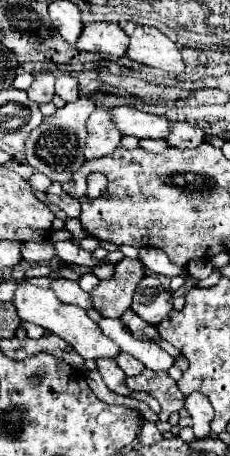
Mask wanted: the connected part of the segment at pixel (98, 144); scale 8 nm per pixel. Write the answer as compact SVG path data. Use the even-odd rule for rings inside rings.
M107 107L95 109L95 113L87 119L87 143L83 155L87 159L99 159L107 153L113 153L121 141L119 129L115 129L115 121L111 121L111 113Z

